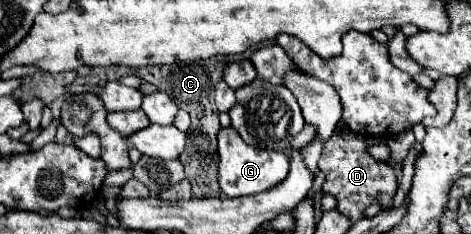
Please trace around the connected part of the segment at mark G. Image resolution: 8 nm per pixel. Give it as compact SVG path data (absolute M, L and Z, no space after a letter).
M229 126L221 128L217 134L219 142L219 186L227 196L249 196L269 190L283 182L289 174L289 158L279 150L261 150L251 144L245 144L239 134Z

